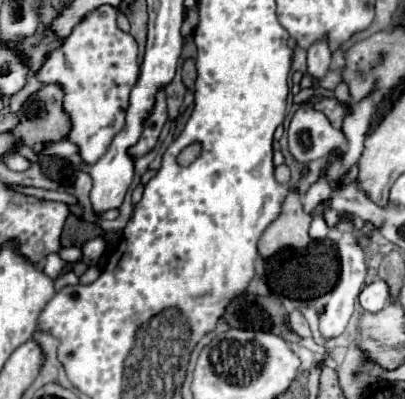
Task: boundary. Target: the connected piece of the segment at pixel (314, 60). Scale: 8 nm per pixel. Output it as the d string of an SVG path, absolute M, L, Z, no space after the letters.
M317 42L307 50L307 74L313 78L315 84L323 80L331 64L331 52L327 42Z

